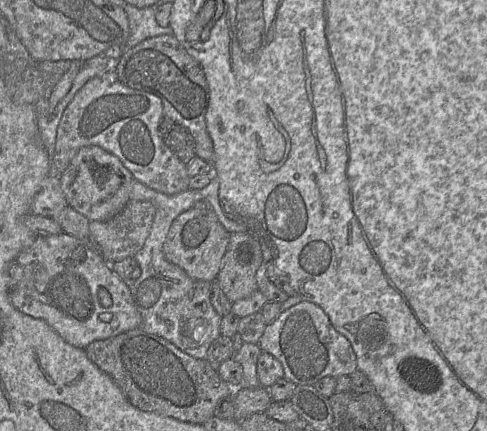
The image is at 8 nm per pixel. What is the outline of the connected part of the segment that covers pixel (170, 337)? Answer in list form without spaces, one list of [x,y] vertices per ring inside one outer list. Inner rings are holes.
[[[214,176],[202,189],[188,189],[175,195],[160,193],[134,179],[130,198],[149,201],[156,207],[149,236],[144,246],[133,256],[141,274],[138,279],[128,281],[131,295],[142,318],[140,329],[164,338],[194,358],[205,359],[212,342],[221,336],[219,327],[222,317],[215,311],[210,299],[212,283],[191,279],[184,270],[169,262],[164,255],[163,244],[174,219],[201,199],[210,202],[219,221],[230,234],[247,232],[247,227],[225,215],[219,199],[219,181]]]

